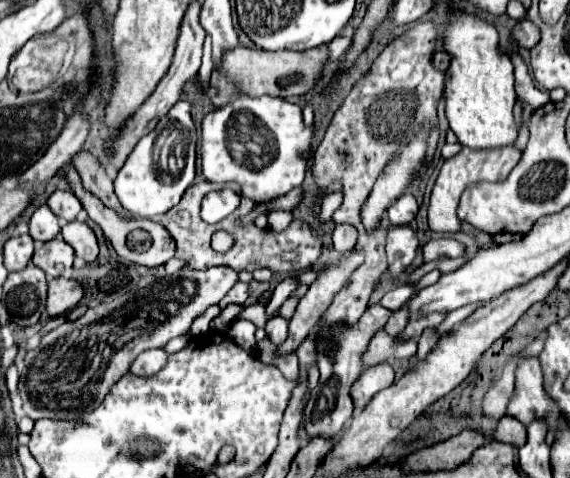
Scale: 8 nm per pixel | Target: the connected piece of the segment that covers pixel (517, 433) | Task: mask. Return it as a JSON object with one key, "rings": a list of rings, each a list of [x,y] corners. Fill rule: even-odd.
{"rings":[[[505,414],[503,418],[499,418],[495,432],[491,436],[483,436],[483,440],[485,442],[489,442],[489,440],[505,442],[505,444],[511,444],[515,448],[521,448],[527,442],[527,430],[517,418]]]}

